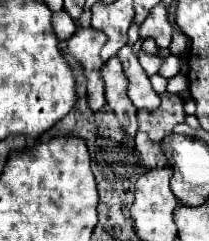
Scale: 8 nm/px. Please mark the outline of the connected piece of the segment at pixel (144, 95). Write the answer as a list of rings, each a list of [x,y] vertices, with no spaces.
[[[125,45],[117,53],[117,57],[119,57],[119,61],[123,65],[123,71],[125,71],[125,77],[129,81],[127,95],[133,101],[135,109],[147,109],[147,111],[157,109],[159,107],[159,95],[153,91],[153,87],[149,83],[149,77],[145,75],[143,67],[139,65],[139,59],[133,53],[133,49],[129,45]]]

